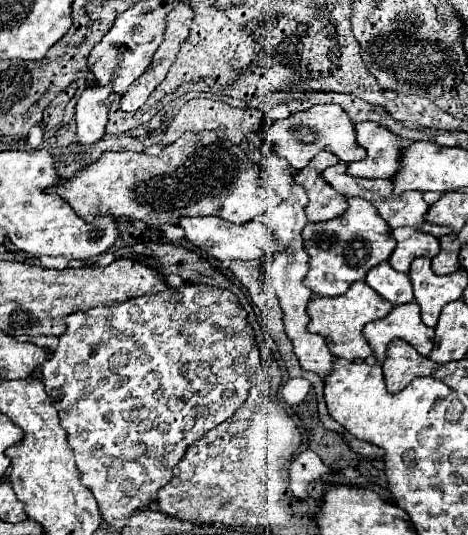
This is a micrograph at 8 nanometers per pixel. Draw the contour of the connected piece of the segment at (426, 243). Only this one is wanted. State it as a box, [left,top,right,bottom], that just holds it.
[389,227,439,273]

